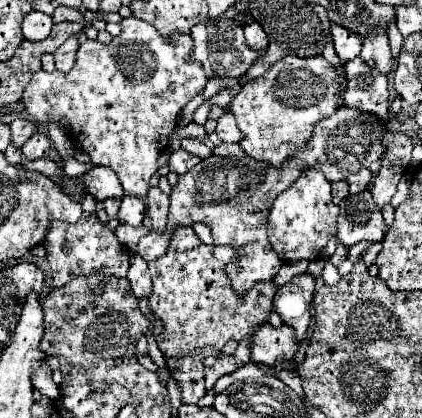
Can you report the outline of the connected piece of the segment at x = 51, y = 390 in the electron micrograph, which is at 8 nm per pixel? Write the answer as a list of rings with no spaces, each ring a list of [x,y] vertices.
[[[42,367],[42,371],[38,375],[34,375],[34,387],[46,395],[48,399],[58,399],[60,397],[60,389],[58,385],[52,381],[52,369],[50,367]]]

